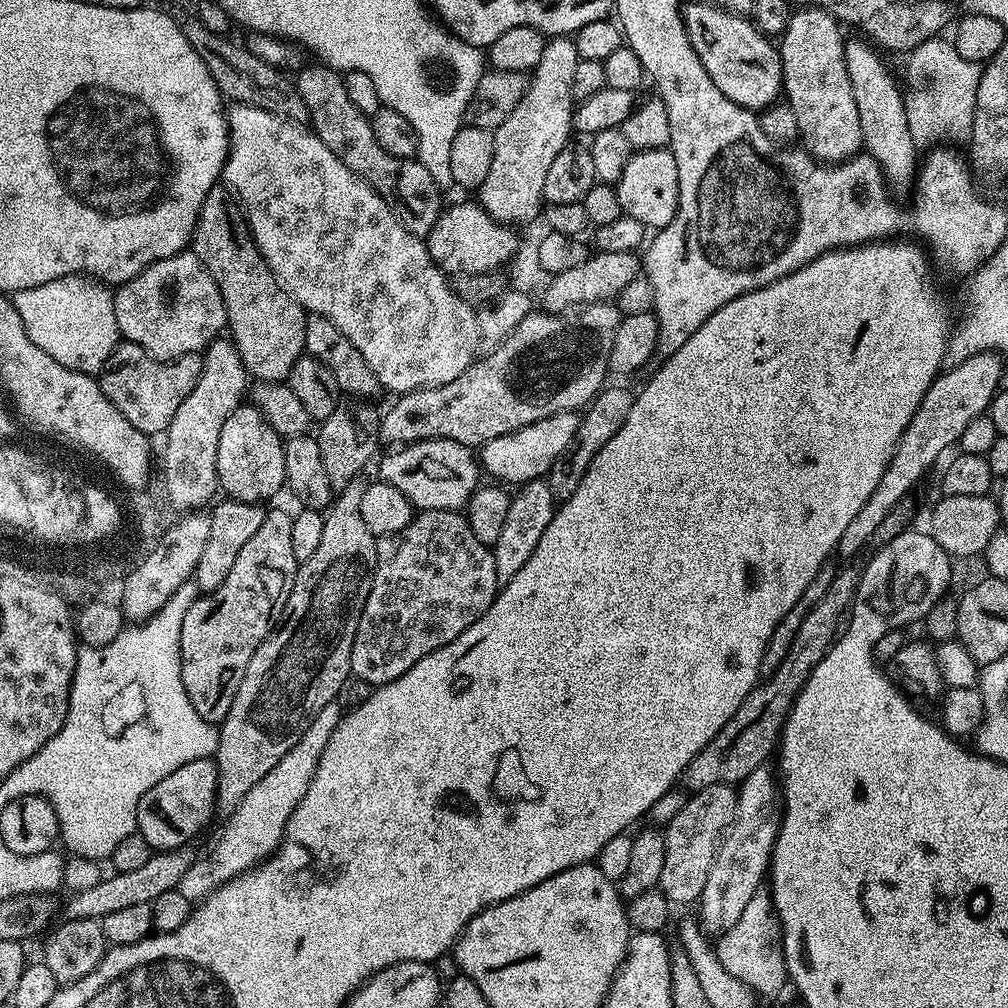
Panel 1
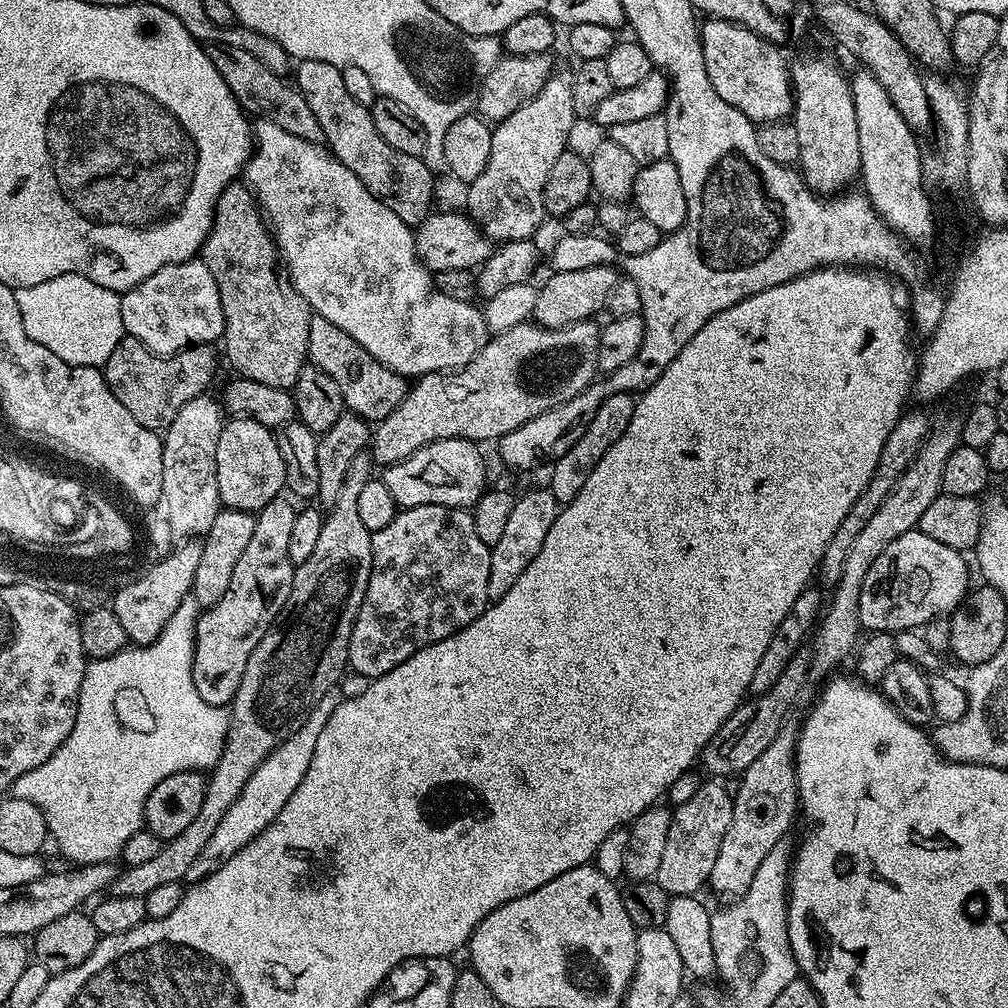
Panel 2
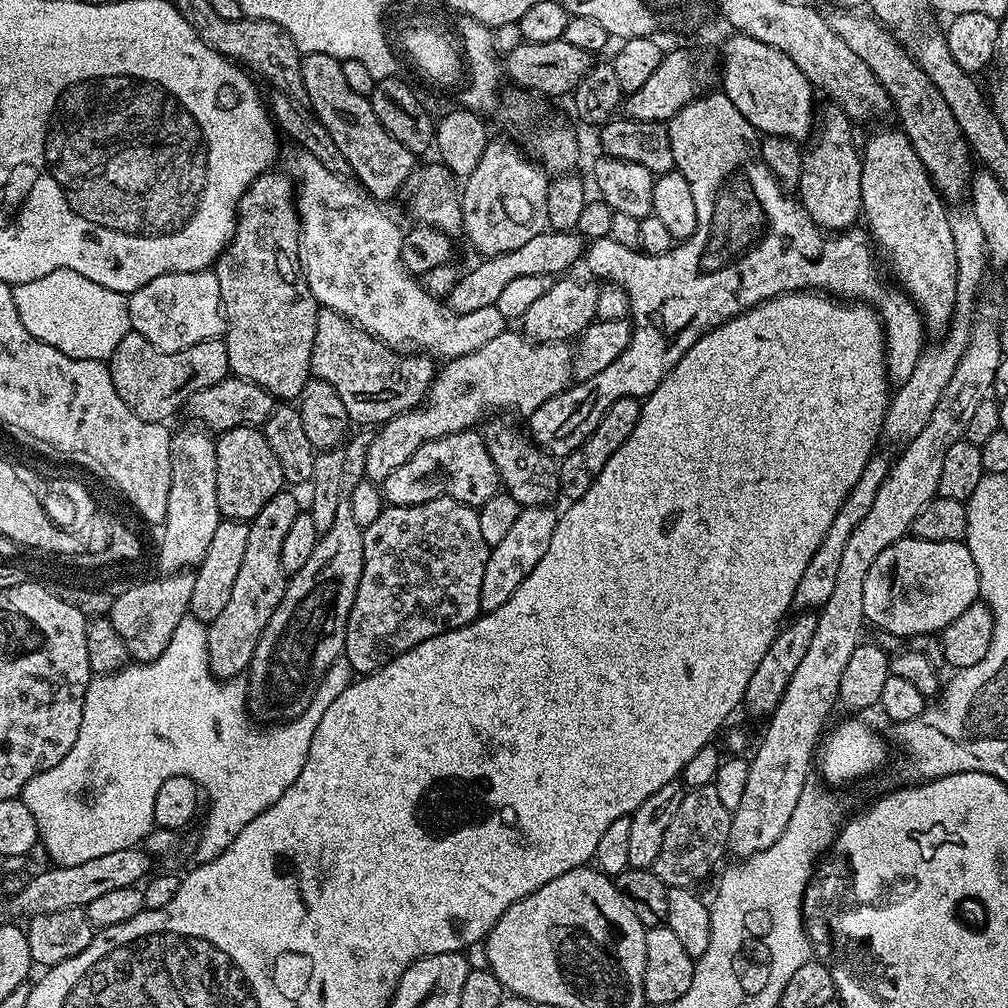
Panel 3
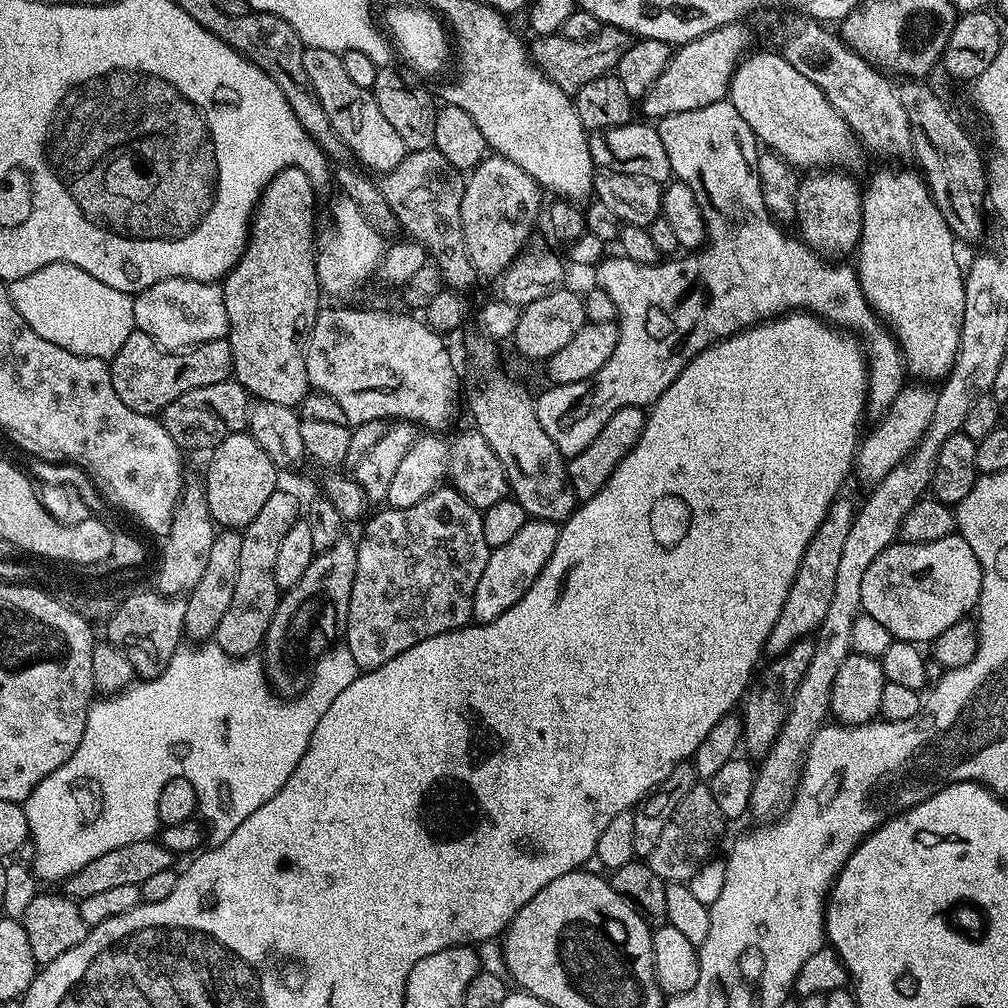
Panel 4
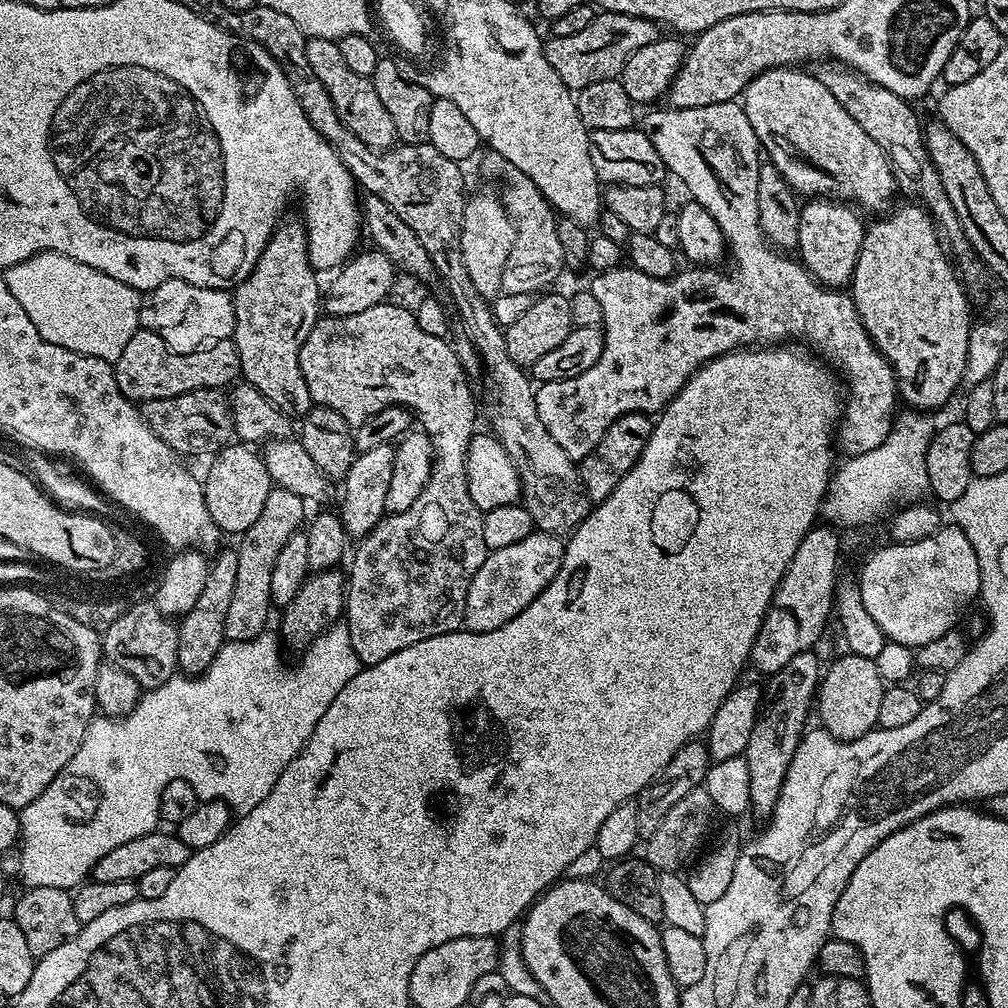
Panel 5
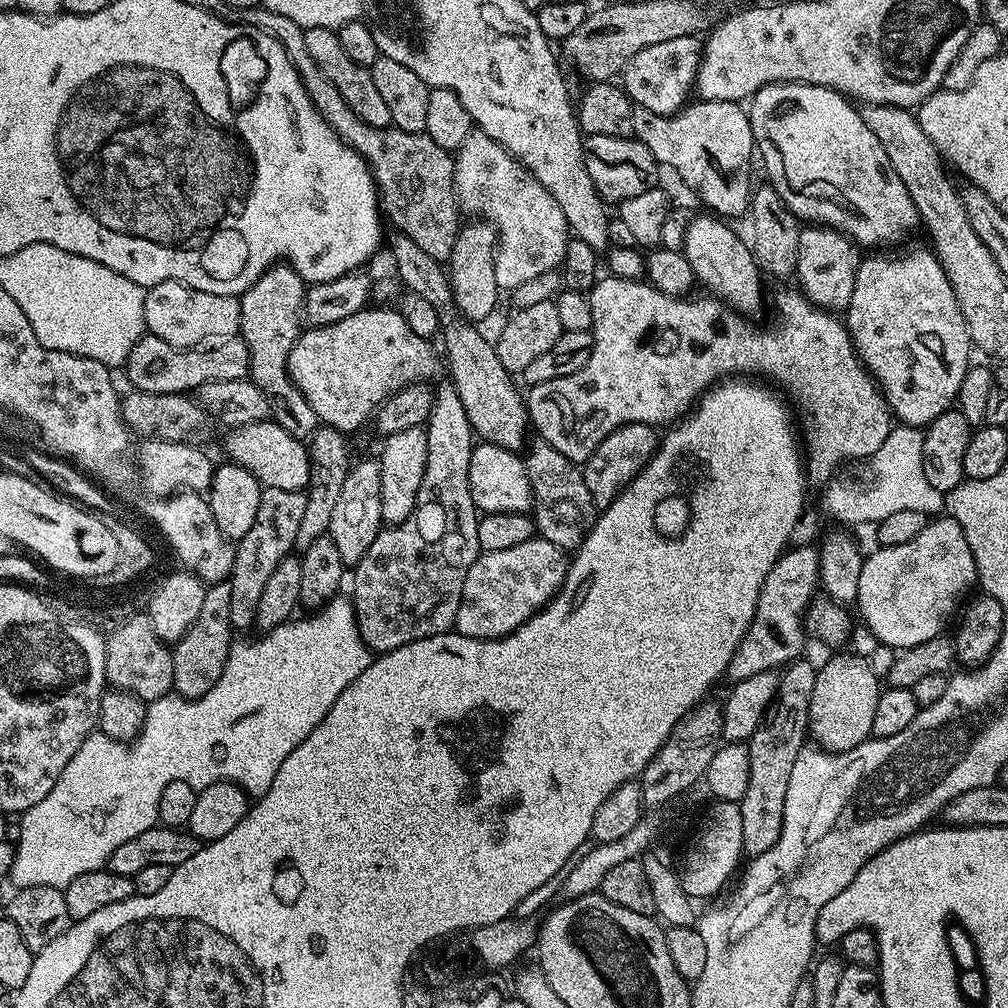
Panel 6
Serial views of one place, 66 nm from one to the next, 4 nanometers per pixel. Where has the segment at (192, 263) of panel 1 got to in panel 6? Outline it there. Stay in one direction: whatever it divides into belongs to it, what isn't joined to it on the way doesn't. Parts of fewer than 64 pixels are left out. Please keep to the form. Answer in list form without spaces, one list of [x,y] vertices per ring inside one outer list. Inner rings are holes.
[[[164,280],[144,294],[144,326],[151,335],[175,348],[194,348],[205,342],[219,342],[240,330],[240,301],[226,294],[206,294],[179,280]]]

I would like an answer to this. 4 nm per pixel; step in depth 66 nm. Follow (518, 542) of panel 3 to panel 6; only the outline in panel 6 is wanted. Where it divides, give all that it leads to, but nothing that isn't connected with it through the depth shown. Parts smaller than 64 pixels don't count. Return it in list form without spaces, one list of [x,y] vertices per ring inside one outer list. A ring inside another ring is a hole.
[[[539,538],[522,542],[522,546],[510,550],[480,552],[466,574],[466,582],[462,582],[455,631],[479,640],[509,636],[559,592],[569,563],[565,549]]]

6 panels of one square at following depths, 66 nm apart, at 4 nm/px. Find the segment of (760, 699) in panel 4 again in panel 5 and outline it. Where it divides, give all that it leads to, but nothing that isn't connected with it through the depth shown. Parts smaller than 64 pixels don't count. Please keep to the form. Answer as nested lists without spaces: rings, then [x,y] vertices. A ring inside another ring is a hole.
[[[812,650],[797,654],[795,658],[790,658],[790,662],[786,662],[786,666],[782,666],[782,670],[767,677],[766,699],[760,709],[760,716],[754,722],[754,730],[750,730],[750,734],[754,734],[754,774],[750,774],[749,809],[756,816],[771,817],[772,811],[776,809],[786,770],[794,758],[794,750],[798,750],[800,739],[809,727],[808,715],[813,715],[822,675],[822,663],[816,654]],[[774,698],[778,698],[776,704]],[[784,742],[788,744],[786,748],[776,748],[776,744]]]

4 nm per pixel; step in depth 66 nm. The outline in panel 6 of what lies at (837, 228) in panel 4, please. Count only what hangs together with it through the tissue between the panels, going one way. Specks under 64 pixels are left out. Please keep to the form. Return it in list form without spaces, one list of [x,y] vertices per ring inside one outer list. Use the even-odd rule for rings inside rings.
[[[804,226],[801,227],[800,233],[798,234],[798,262],[796,263],[796,270],[794,273],[795,279],[800,279],[798,283],[799,291],[803,292],[807,296],[808,301],[816,305],[817,308],[825,310],[844,310],[847,309],[848,303],[850,302],[850,294],[854,294],[854,278],[858,274],[858,266],[862,259],[861,249],[857,247],[855,243],[849,237],[845,236],[843,232],[837,232],[835,228],[829,228],[827,226]]]

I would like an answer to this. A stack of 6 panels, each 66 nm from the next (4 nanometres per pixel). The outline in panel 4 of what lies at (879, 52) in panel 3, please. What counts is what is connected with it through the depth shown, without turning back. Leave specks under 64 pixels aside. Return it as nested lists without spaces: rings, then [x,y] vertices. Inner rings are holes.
[[[908,80],[897,89],[899,101],[910,121],[912,154],[920,164],[925,183],[952,235],[962,242],[964,239],[976,240],[984,228],[982,206],[986,204],[986,160],[945,102],[924,83],[922,80]]]

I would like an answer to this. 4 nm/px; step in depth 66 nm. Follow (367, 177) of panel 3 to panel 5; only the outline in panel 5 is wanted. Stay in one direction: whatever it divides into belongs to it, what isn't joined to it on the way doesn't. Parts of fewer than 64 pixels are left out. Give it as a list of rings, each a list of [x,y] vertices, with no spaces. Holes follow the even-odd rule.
[[[314,36],[305,39],[304,45],[310,70],[318,77],[318,82],[326,86],[326,94],[330,94],[330,102],[334,102],[334,110],[338,110],[338,118],[342,118],[346,128],[358,134],[358,138],[362,138],[366,146],[377,150],[393,147],[397,143],[394,122],[390,118],[390,113],[386,111],[386,106],[382,106],[371,79],[362,74],[354,74],[354,70],[346,66],[337,41]]]

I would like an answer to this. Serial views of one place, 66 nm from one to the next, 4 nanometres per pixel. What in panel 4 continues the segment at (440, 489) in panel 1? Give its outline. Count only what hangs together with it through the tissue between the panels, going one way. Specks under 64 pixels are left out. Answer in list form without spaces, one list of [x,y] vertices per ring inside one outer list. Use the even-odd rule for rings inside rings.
[[[469,430],[458,433],[453,440],[444,438],[440,434],[417,435],[414,446],[410,446],[406,458],[402,458],[398,471],[390,481],[387,507],[414,506],[414,502],[422,502],[422,498],[435,492],[445,481],[462,493],[477,510],[494,506],[494,502],[509,495],[508,479],[502,470],[502,462],[498,462],[498,454],[490,450],[490,442],[486,442],[480,432]]]

